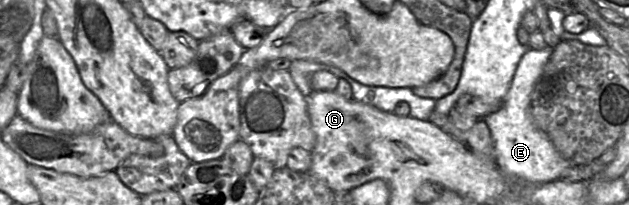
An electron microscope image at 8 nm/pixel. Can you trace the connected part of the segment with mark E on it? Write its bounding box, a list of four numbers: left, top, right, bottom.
[484,48,572,184]

